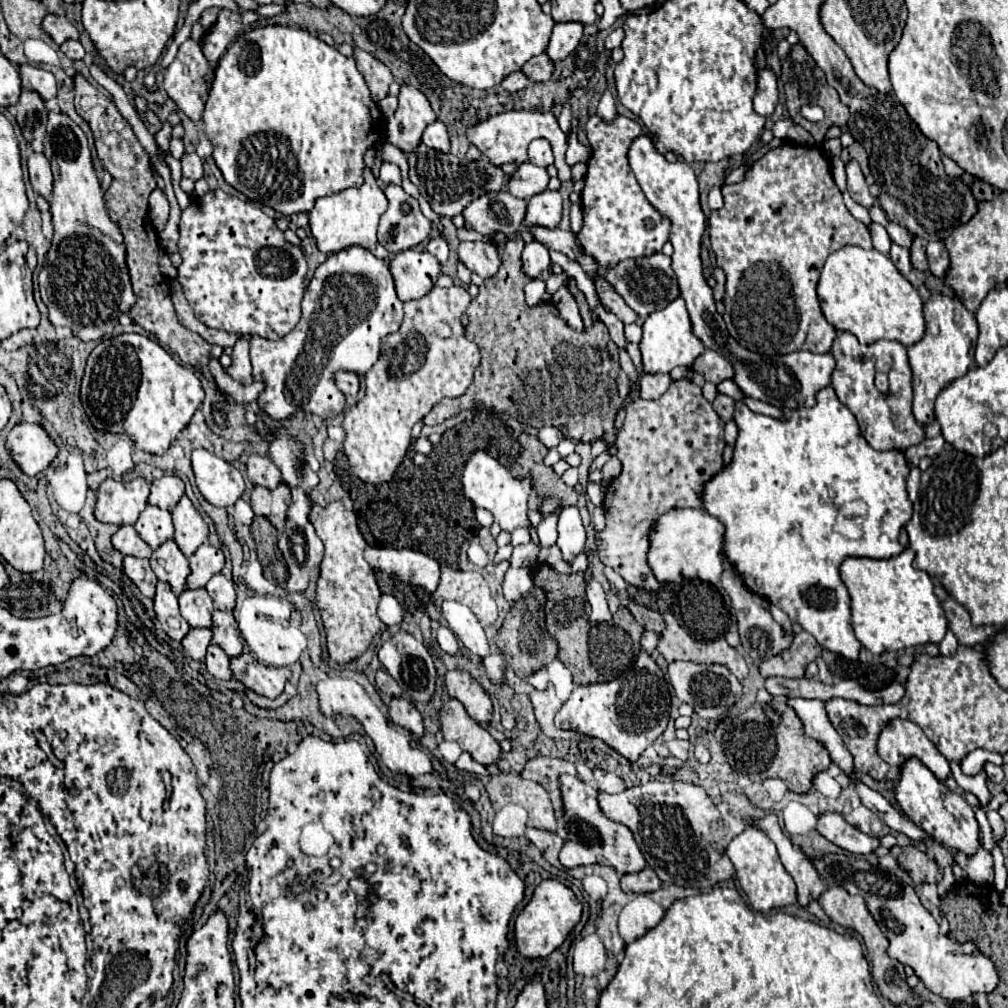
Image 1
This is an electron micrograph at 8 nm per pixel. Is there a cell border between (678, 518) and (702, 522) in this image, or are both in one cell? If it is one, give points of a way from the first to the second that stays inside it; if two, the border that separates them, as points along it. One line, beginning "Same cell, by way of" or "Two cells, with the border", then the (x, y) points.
Same cell, by way of (690, 520)

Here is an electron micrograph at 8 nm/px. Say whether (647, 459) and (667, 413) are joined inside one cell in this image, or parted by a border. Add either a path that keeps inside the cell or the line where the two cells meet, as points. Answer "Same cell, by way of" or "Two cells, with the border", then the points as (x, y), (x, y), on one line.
Same cell, by way of (658, 434)

